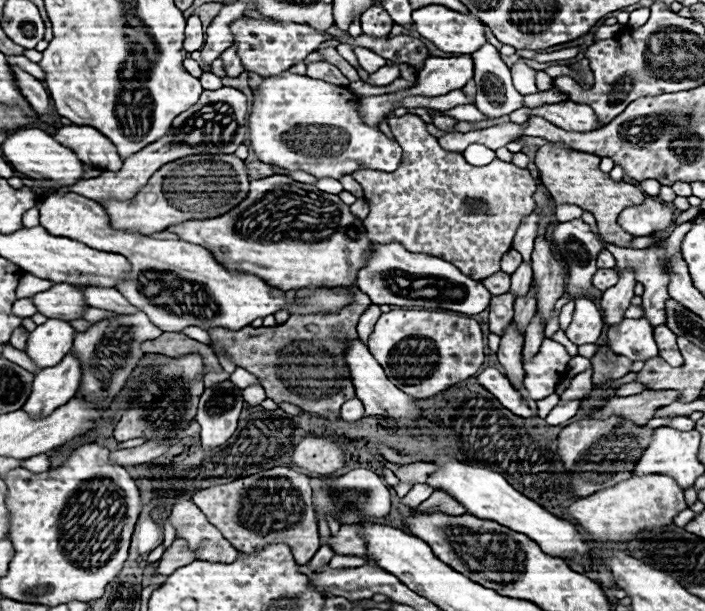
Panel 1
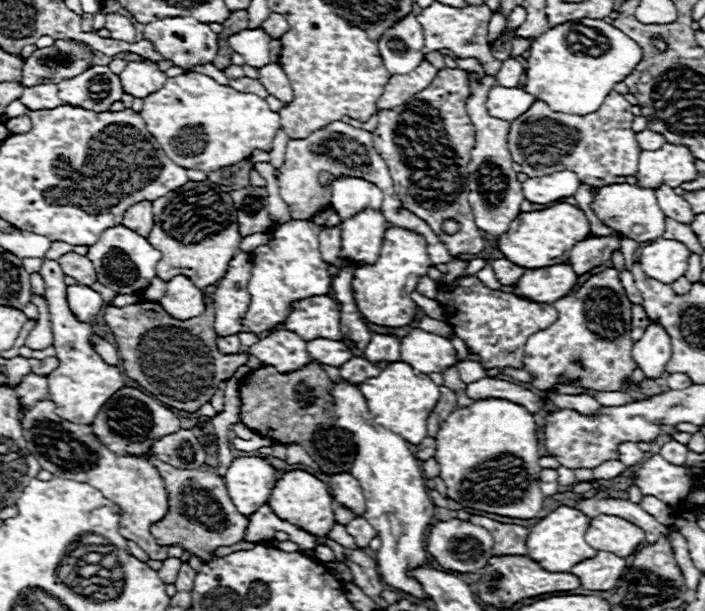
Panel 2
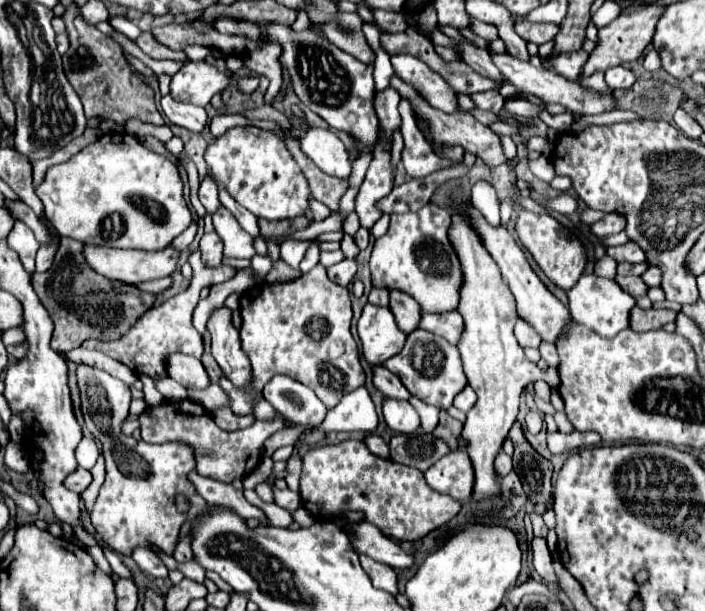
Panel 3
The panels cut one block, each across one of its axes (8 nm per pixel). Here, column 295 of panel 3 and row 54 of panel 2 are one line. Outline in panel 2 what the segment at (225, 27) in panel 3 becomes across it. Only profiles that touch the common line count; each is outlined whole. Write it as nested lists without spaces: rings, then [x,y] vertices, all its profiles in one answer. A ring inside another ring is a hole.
[[[56,40],[54,46],[38,48],[24,60],[22,84],[38,86],[46,80],[58,84],[62,78],[74,78],[90,68],[90,58],[92,50],[82,44]]]

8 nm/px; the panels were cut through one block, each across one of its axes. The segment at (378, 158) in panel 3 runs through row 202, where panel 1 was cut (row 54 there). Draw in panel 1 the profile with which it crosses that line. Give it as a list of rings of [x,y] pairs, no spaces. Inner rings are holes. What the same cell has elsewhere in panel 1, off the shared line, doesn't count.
[[[356,46],[356,48],[354,48],[354,54],[356,54],[356,58],[358,58],[360,66],[362,66],[366,72],[370,72],[370,74],[374,74],[378,68],[386,66],[386,60],[384,60],[382,56],[374,54],[374,52],[372,52],[372,50],[368,50],[368,48]]]

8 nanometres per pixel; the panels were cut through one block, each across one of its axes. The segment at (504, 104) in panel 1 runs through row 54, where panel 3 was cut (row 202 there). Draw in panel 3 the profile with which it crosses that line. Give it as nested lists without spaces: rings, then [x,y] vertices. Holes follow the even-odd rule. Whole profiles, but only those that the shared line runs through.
[[[484,180],[476,182],[472,188],[470,200],[472,200],[472,206],[476,210],[480,210],[490,224],[494,224],[494,226],[500,224],[500,200],[496,196],[496,190],[488,182],[484,182]]]

